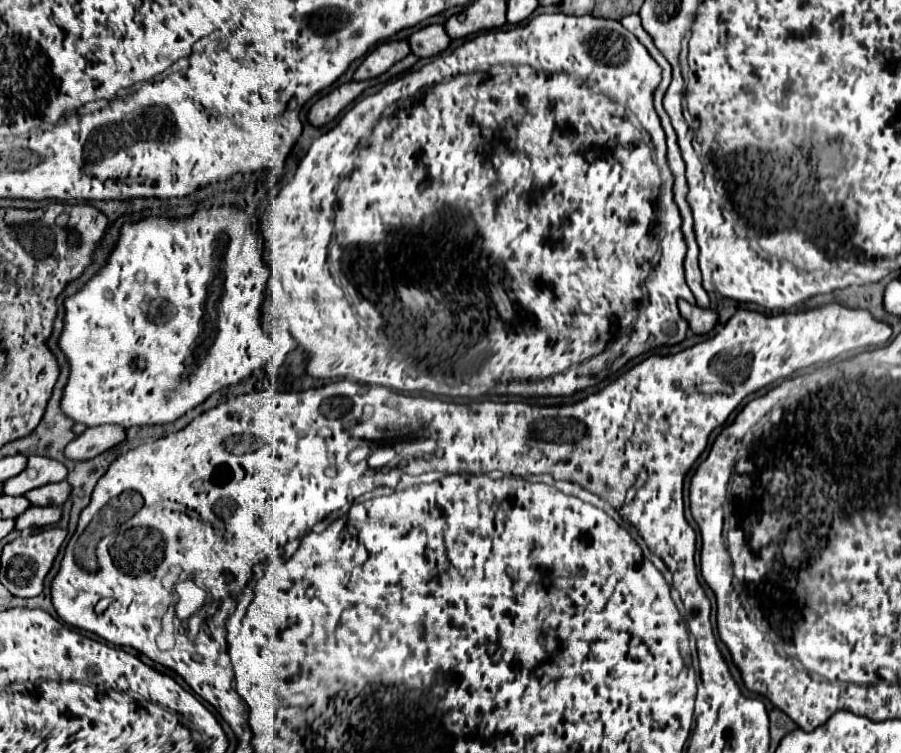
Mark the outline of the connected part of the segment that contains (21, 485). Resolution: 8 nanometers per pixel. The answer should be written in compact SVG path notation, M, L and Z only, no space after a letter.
M30 455L26 469L20 475L16 475L4 483L4 493L6 495L24 495L36 487L64 481L66 475L68 475L68 469L60 461L40 457L40 455Z

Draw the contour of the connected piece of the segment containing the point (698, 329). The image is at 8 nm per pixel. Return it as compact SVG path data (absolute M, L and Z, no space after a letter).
M686 301L678 303L680 315L688 321L688 327L694 335L706 335L716 325L716 311L712 309L700 309L696 305L690 305Z

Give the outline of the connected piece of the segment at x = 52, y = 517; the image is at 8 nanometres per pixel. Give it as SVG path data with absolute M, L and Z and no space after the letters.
M30 507L26 513L16 517L16 529L34 529L34 527L46 527L56 525L62 519L62 507Z

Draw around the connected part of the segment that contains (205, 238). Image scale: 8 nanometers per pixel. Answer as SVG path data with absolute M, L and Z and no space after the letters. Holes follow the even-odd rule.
M218 207L218 209L198 211L194 217L184 219L184 221L166 221L166 219L148 217L144 221L124 225L122 237L116 245L112 257L108 259L108 265L104 269L100 269L100 273L96 277L92 277L82 291L68 297L64 303L66 305L66 325L64 325L64 333L58 341L58 345L68 355L68 361L72 365L70 381L64 389L64 399L62 399L64 413L68 417L72 417L76 423L84 423L86 427L118 423L128 429L134 425L170 423L170 421L176 421L178 417L182 417L192 407L206 401L212 393L250 377L254 369L260 369L266 365L266 361L272 357L274 350L280 350L282 347L274 346L274 341L270 341L270 337L262 331L261 306L268 279L270 279L270 269L262 263L262 239L258 235L258 231L254 229L252 219L236 207ZM212 275L222 277L220 289L210 287Z

